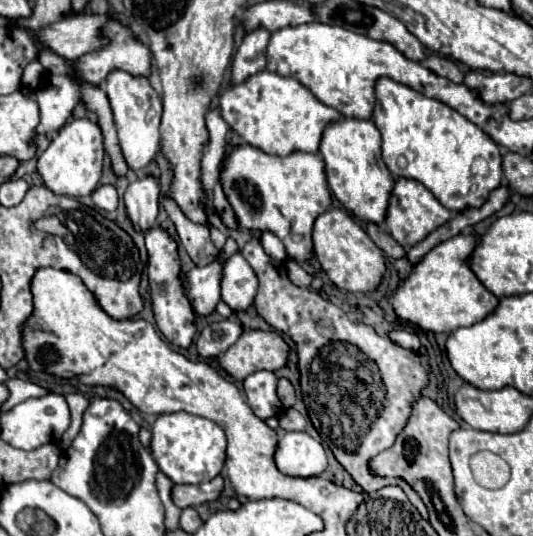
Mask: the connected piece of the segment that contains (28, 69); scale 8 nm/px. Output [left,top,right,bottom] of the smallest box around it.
[23,60,45,90]

